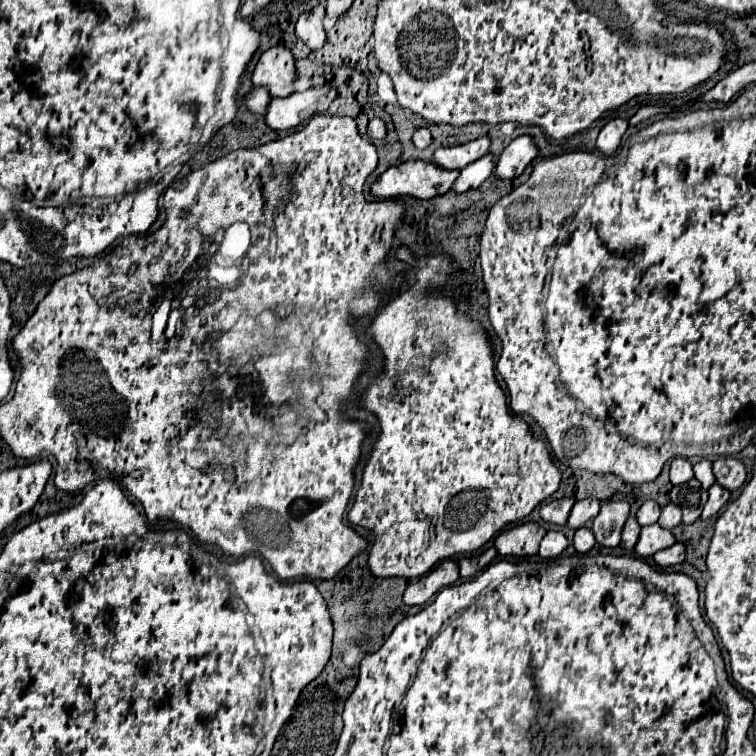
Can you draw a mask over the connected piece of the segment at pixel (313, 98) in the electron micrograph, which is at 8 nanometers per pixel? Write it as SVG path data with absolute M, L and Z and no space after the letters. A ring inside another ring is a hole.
M333 86L309 88L305 92L293 92L285 98L271 98L265 114L265 122L273 130L289 130L305 124L311 116L327 112L329 104L337 96Z

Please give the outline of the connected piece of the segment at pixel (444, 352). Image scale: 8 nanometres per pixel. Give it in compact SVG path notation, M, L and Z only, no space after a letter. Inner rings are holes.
M399 248L397 250L397 258L403 260L403 262L409 262L409 264L415 264L417 266L417 284L413 288L409 288L405 294L393 298L389 304L385 304L377 318L373 320L373 326L369 328L369 334L375 338L375 342L383 348L383 354L385 354L385 374L381 376L381 380L371 386L365 396L363 396L363 402L365 402L365 408L371 410L377 418L379 418L379 426L381 426L381 432L379 432L379 438L375 440L373 444L373 452L371 452L371 458L367 460L365 464L365 470L363 470L363 482L361 482L361 488L357 490L357 496L355 496L355 504L353 508L349 510L349 522L351 524L359 524L359 526L365 526L365 528L373 528L373 534L375 534L375 542L371 546L371 552L369 552L369 568L375 576L379 578L389 578L389 576L399 576L399 578L421 578L423 574L427 574L437 562L445 560L445 558L451 558L455 554L463 554L463 552L475 552L477 548L481 548L485 542L489 542L495 534L499 534L507 524L511 522L517 522L521 518L525 518L537 504L541 504L545 498L549 498L557 488L559 488L559 482L561 482L561 472L557 470L557 466L553 464L547 448L543 442L537 442L533 440L527 424L517 418L517 416L511 416L507 412L507 398L505 398L505 392L501 390L501 386L497 384L495 380L495 374L493 374L493 356L491 356L491 346L487 342L487 336L483 332L483 328L473 322L469 316L465 314L457 314L455 310L455 302L449 300L449 298L441 298L439 294L429 294L433 288L445 284L445 274L449 274L455 264L447 258L447 256L427 256L427 258L421 258L421 260L415 260L411 256L411 252L407 248ZM431 340L439 340L433 348ZM441 348L435 356L431 356L433 350Z

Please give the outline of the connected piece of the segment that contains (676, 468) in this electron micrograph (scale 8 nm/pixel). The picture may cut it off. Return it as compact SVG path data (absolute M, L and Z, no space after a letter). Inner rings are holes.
M675 458L671 462L671 482L673 484L681 484L681 482L687 482L693 478L693 464L691 460L687 458Z

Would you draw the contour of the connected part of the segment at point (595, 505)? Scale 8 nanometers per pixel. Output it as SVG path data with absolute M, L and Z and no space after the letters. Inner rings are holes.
M589 498L577 500L575 506L573 506L573 510L571 510L571 514L569 514L567 526L573 528L573 530L577 530L577 528L581 528L587 520L595 518L597 514L599 514L599 502L597 502L597 500L589 500Z

